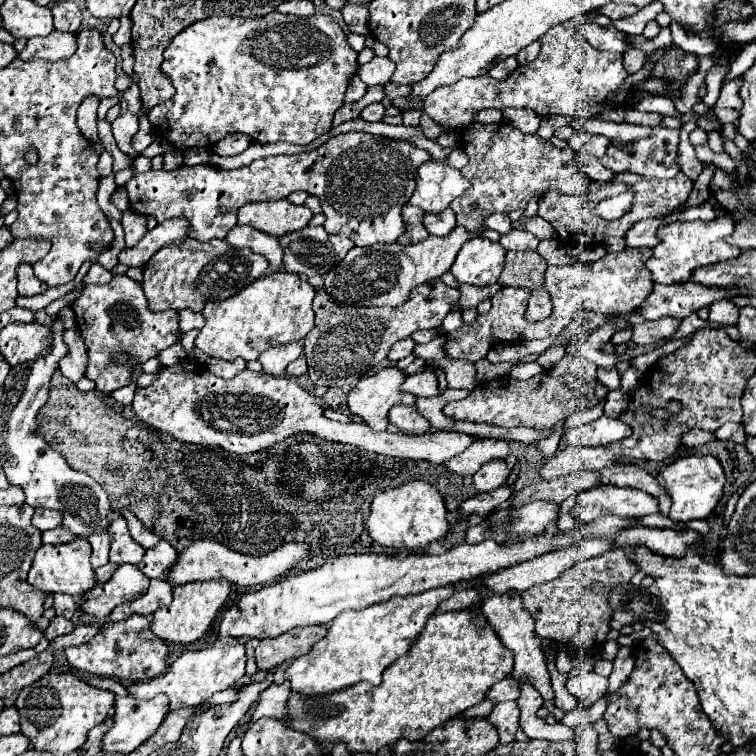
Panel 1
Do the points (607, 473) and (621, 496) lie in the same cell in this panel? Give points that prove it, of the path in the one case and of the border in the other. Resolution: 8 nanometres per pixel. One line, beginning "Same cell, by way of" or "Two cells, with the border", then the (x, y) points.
Two cells, with the border (602, 483), (617, 485), (620, 487), (633, 487), (634, 489), (639, 489), (640, 491), (645, 491), (646, 493), (653, 495), (658, 500), (659, 512)

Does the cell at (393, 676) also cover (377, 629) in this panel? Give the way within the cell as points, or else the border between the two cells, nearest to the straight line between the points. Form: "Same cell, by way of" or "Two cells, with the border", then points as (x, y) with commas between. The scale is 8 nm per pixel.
Two cells, with the border (366, 682), (370, 682), (375, 686), (380, 685), (384, 671), (413, 647)

